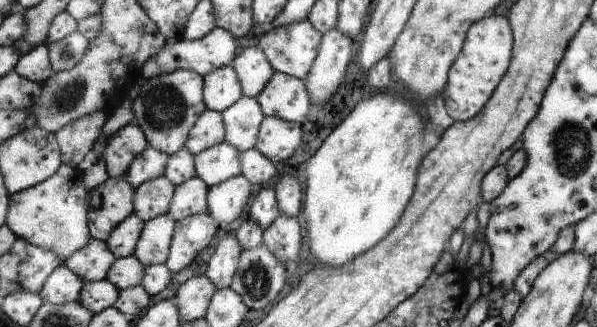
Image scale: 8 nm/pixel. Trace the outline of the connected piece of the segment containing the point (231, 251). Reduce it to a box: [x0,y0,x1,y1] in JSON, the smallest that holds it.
[204,232,243,291]

